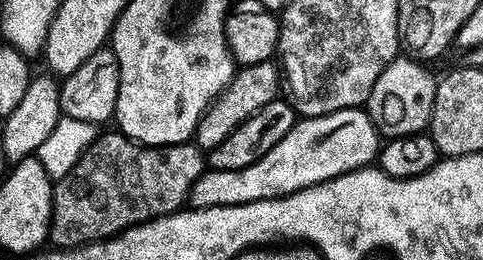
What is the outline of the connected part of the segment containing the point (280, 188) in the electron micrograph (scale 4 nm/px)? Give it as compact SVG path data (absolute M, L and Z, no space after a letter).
M365 109L345 110L319 118L302 118L298 125L292 128L292 132L288 132L288 136L284 136L284 140L280 140L280 144L276 144L276 148L272 148L272 152L268 152L264 160L252 164L252 168L244 168L240 172L210 170L206 173L190 194L189 205L196 210L207 210L221 206L256 204L273 198L287 198L289 194L298 194L302 190L310 190L313 186L331 182L345 174L373 167L383 145L384 139L372 124Z

